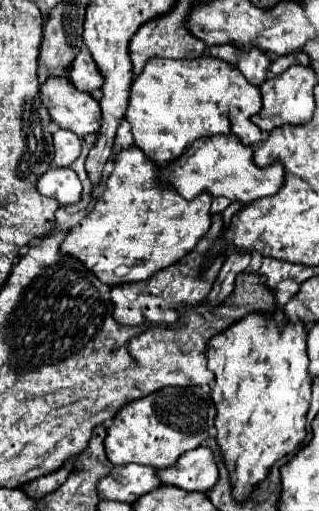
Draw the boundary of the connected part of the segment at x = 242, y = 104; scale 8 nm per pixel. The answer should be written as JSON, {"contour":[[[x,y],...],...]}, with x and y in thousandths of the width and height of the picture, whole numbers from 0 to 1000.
{"contour":[[[683,114],[608,117],[464,117],[445,145],[420,153],[395,235],[414,243],[420,282],[489,325],[520,325],[602,286],[608,274],[671,262],[734,262],[765,286],[815,278],[821,254],[784,235],[815,219],[815,176],[752,137]]]}

